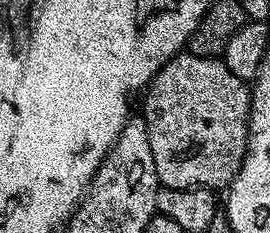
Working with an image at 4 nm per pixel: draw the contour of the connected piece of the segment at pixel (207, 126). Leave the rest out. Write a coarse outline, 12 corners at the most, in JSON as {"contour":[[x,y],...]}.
{"contour":[[183,51],[145,90],[159,186],[222,191],[251,86]]}

